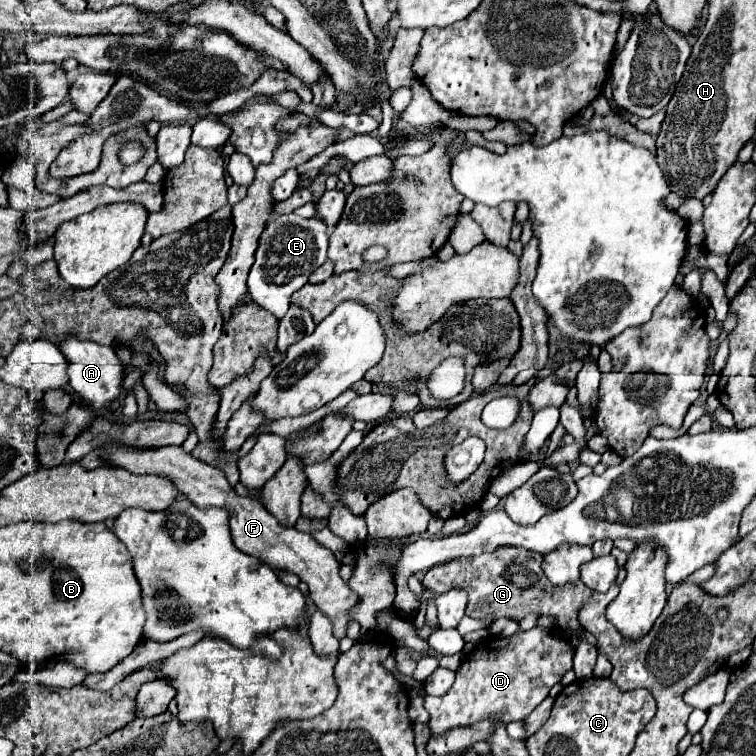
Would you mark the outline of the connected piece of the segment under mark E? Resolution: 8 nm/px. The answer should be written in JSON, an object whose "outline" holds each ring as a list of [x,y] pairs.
{"outline":[[[310,187],[296,190],[287,200],[278,202],[274,207],[274,212],[281,214],[271,214],[269,224],[265,232],[261,234],[259,248],[255,252],[255,264],[249,272],[249,294],[253,300],[269,310],[273,316],[279,320],[285,316],[289,310],[289,296],[299,290],[303,284],[307,284],[307,278],[313,270],[317,270],[325,260],[327,260],[327,226],[323,220],[317,218],[301,218],[297,214],[288,214],[296,208],[311,202],[313,192]]]}

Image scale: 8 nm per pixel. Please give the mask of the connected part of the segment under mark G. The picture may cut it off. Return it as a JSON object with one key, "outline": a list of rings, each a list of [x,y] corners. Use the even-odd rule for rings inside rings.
{"outline":[[[497,548],[491,554],[481,554],[469,560],[451,560],[431,568],[423,576],[423,586],[437,594],[445,594],[451,588],[465,590],[469,598],[465,614],[469,618],[497,620],[501,616],[509,616],[519,622],[527,614],[535,612],[539,616],[549,614],[557,618],[557,626],[563,630],[579,630],[581,624],[577,620],[577,610],[585,600],[589,600],[593,590],[585,586],[585,594],[575,594],[575,584],[551,584],[541,570],[541,562],[543,554],[529,552],[525,548]]]}

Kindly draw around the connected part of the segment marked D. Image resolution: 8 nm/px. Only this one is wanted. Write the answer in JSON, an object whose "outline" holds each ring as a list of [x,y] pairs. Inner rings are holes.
{"outline":[[[535,626],[527,632],[517,632],[513,636],[507,638],[495,638],[495,636],[487,636],[487,640],[481,640],[475,650],[463,660],[463,664],[459,666],[459,670],[455,672],[455,684],[449,690],[447,696],[435,698],[435,696],[425,696],[423,698],[423,706],[425,710],[431,714],[431,734],[441,734],[449,728],[457,728],[457,726],[469,726],[487,718],[495,718],[501,722],[513,722],[513,720],[523,720],[527,718],[547,696],[549,690],[561,682],[563,674],[569,672],[573,668],[573,646],[569,642],[563,640],[563,632],[549,632],[547,628]]]}

